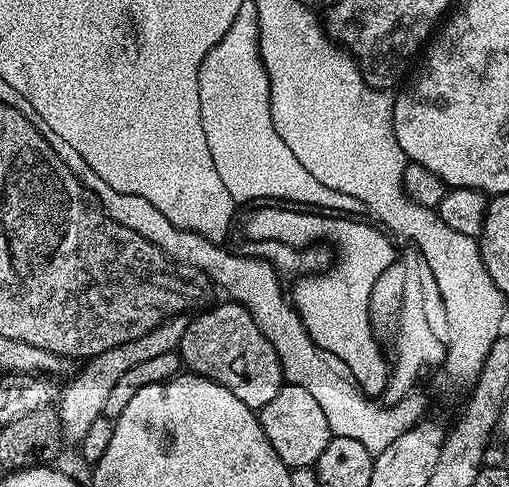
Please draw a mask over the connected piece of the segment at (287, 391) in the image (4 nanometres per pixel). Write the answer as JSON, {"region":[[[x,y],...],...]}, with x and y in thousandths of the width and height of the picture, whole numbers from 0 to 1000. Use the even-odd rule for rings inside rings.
{"region":[[[597,786],[554,789],[548,811],[511,840],[509,854],[532,918],[540,918],[548,943],[570,963],[621,957],[627,934],[635,934],[642,910],[658,895],[646,881],[642,852],[635,852],[635,836],[627,836]]]}

